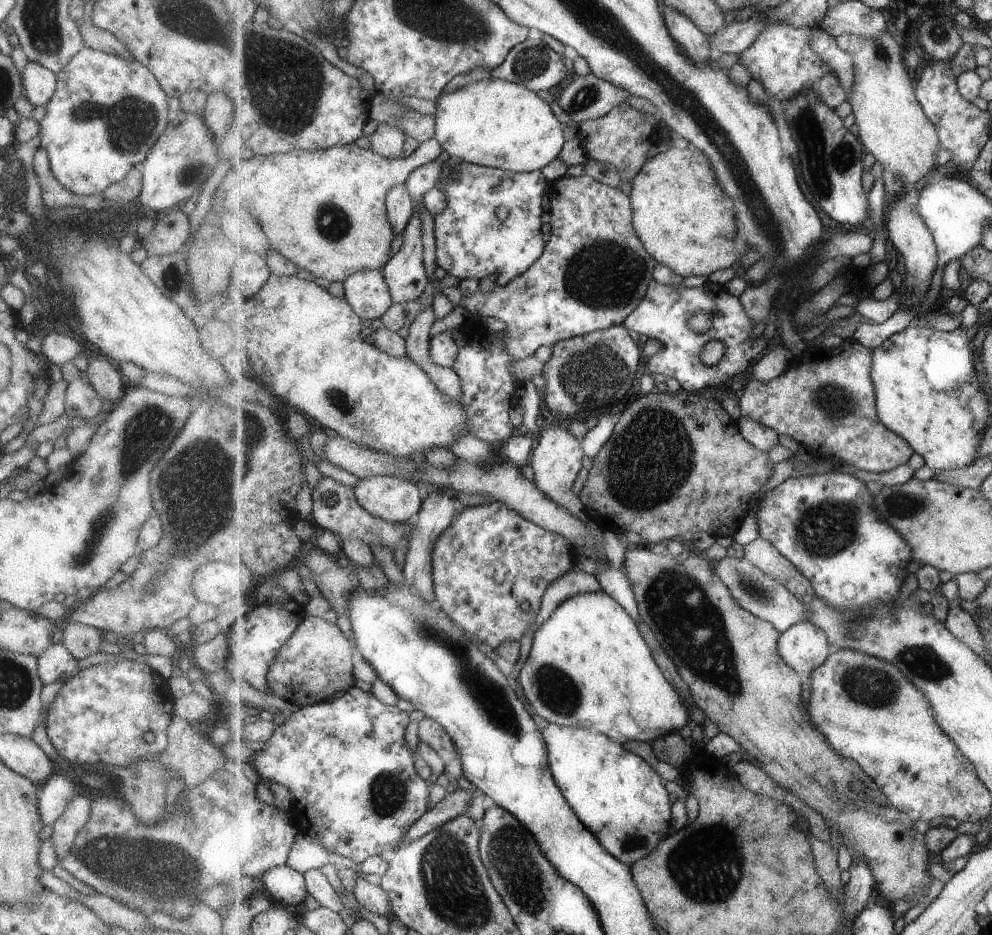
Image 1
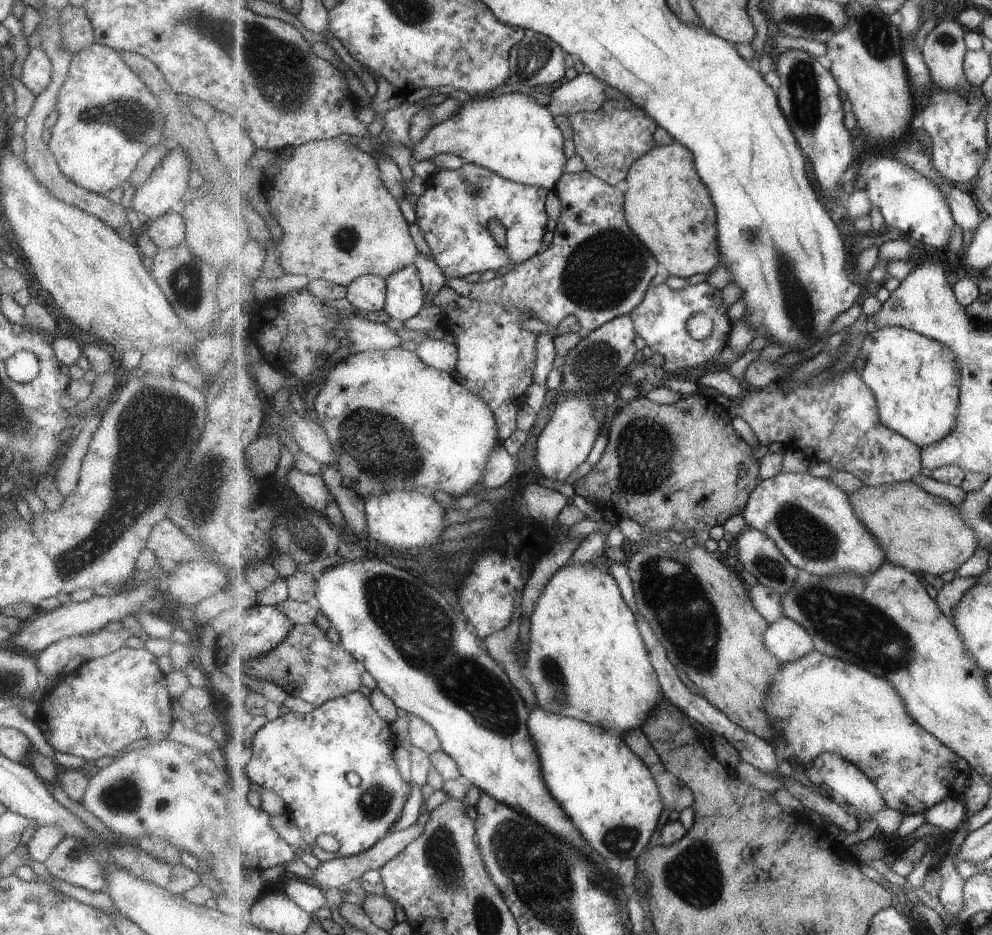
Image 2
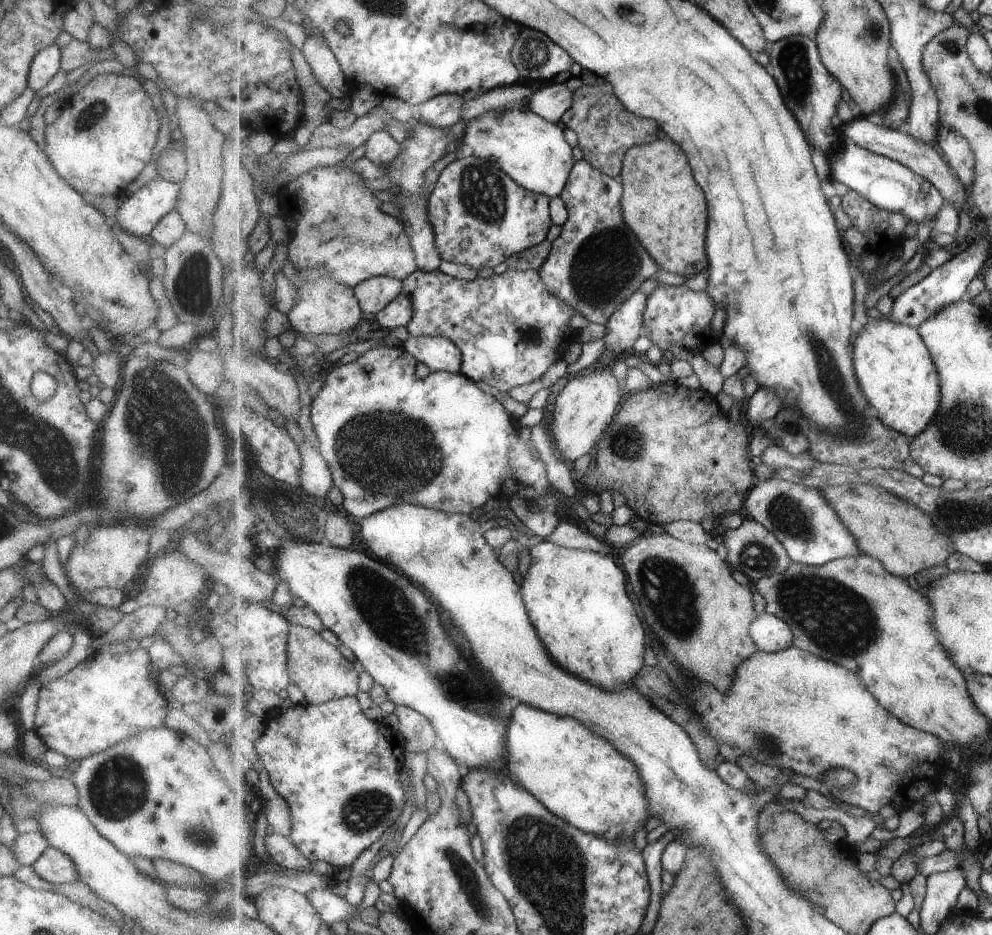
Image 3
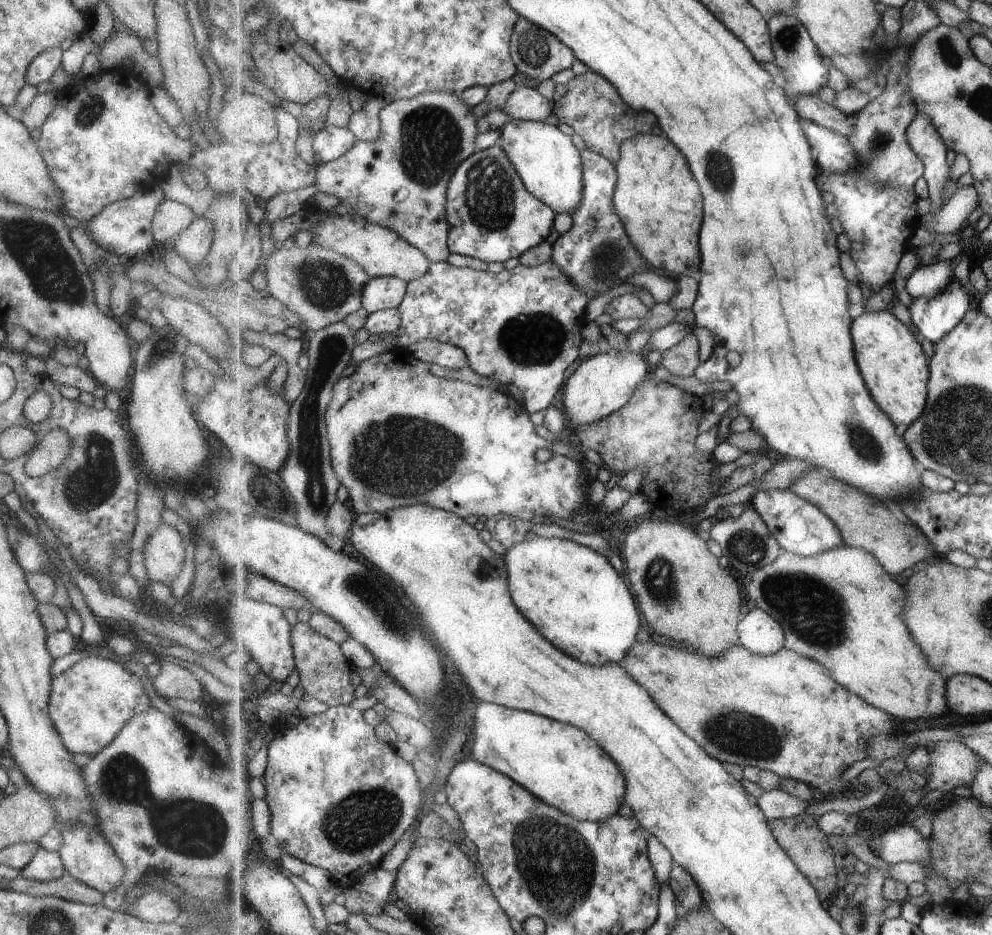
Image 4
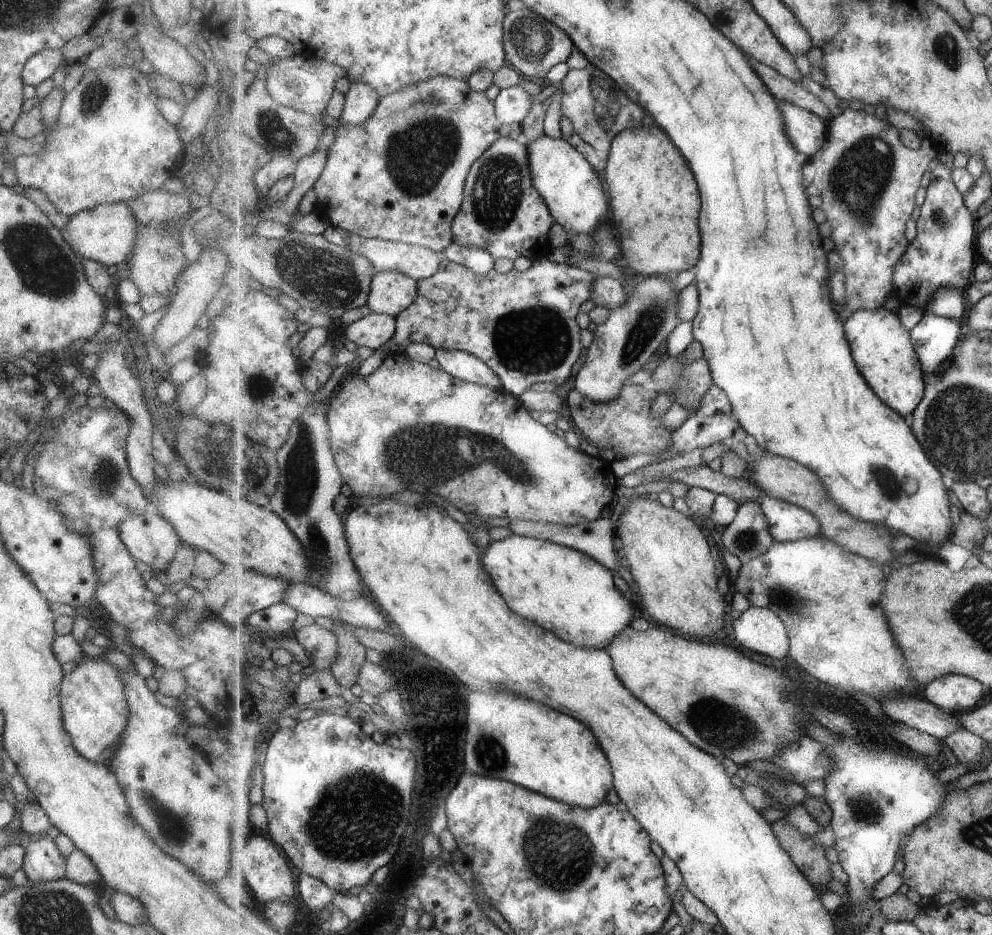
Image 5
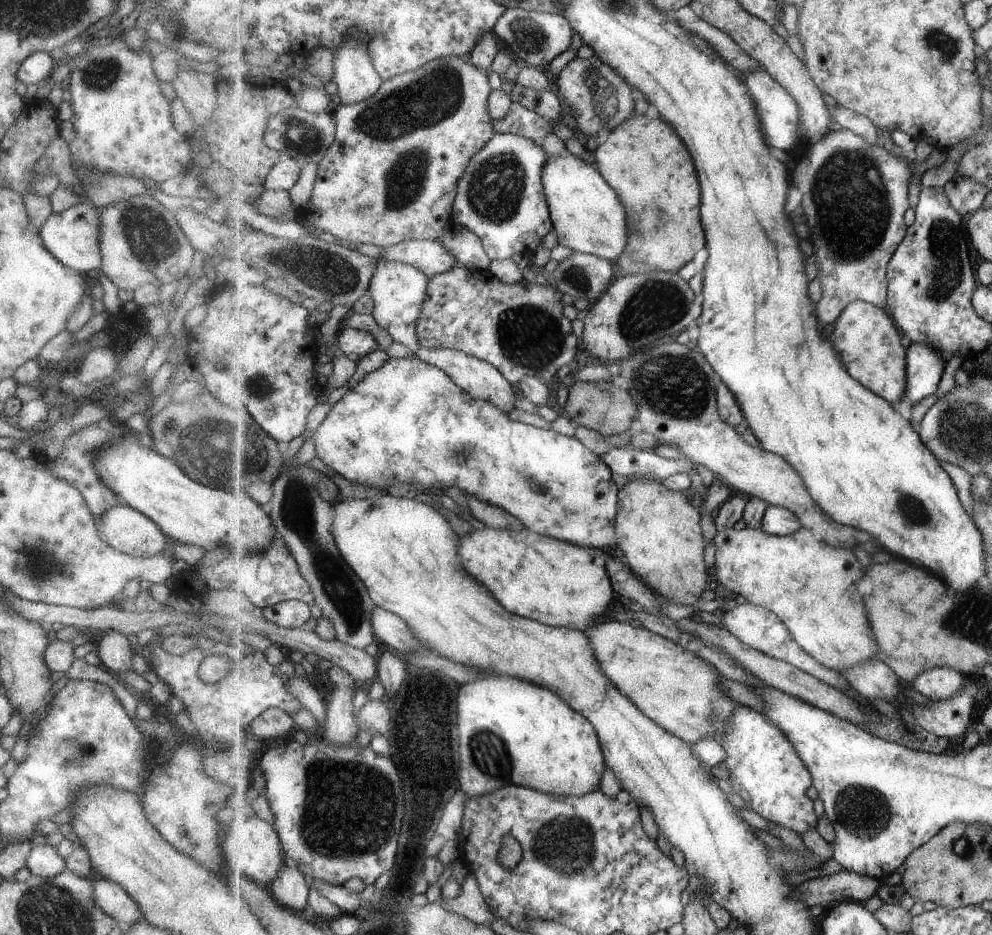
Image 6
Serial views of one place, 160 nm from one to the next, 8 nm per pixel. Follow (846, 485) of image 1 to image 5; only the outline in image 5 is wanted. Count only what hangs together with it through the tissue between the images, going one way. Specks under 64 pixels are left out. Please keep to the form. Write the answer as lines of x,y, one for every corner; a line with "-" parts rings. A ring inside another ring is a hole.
767,494
760,505
776,541
788,543
822,536
820,520
806,508

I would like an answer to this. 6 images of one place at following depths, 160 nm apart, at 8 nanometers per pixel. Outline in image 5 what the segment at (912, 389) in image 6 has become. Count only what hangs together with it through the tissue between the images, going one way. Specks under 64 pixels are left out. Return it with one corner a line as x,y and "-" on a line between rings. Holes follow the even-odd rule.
934,312
922,315
910,335
925,374
931,376
942,370
943,362
954,355
963,333
961,321

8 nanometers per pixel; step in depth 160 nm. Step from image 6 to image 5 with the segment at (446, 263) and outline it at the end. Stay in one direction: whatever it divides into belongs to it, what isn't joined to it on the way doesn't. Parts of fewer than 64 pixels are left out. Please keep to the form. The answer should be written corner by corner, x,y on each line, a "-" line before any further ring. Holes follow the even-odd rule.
349,233
345,247
356,255
368,258
377,273
400,272
416,281
433,276
446,259
443,253
436,253
419,245
382,238
365,238
355,233

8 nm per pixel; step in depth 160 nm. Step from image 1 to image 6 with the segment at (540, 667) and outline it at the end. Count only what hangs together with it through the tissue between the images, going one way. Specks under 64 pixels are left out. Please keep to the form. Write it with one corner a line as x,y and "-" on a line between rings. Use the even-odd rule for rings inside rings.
485,526
484,530
475,529
473,533
465,535
465,538
461,538
461,542
459,542
459,556
461,556
463,564
465,564
465,568
467,568
475,578
479,578
479,580
481,580
481,582
493,592
493,596
495,596
495,598
497,598
497,600
499,600
509,612
515,612
515,614
519,614
519,616
523,616
523,618
539,620
539,622
543,622
543,624
552,627
579,629
586,633
591,627
599,624
601,620
607,620
607,614
612,610
613,600
615,600
615,591
606,569
607,554
603,549
584,547
578,544
573,544
569,541
542,535
529,529
515,531
513,529
494,529

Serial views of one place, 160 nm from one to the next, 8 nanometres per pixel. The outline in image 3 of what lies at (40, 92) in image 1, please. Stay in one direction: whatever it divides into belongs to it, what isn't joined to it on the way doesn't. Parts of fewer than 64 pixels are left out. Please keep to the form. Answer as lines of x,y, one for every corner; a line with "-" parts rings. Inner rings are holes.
49,45
34,54
28,66
26,87
36,92
41,87
50,85
60,71
61,54
59,47

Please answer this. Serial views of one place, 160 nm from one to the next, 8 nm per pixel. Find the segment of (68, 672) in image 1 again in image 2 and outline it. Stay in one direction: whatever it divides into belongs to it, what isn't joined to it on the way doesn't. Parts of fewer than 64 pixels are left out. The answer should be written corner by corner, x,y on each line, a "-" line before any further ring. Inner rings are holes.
121,627
117,631
103,628
86,635
73,635
56,640
35,656
36,669
43,676
56,677
61,675
61,669
72,656
81,655
84,661
101,657
125,646
125,640
132,635
143,641
148,638
141,627
131,634

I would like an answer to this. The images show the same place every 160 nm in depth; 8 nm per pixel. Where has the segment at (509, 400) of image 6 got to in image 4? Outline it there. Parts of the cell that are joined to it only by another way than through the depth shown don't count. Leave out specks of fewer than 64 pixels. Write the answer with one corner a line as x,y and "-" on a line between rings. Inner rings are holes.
425,339
412,344
407,349
429,365
438,364
451,370
470,366
467,353
462,348
440,340

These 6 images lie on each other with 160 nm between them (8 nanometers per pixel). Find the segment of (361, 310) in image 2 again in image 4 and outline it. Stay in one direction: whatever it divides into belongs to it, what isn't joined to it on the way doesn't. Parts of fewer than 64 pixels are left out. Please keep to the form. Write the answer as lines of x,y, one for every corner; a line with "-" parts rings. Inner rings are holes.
397,277
371,279
362,292
363,306
370,313
400,307
408,288
408,282

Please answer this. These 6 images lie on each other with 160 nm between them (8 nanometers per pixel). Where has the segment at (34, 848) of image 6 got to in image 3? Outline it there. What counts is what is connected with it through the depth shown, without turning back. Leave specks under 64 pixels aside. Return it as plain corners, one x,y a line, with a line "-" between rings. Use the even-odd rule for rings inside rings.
47,847
32,864
37,877
52,883
74,883
78,878
72,860
55,847

